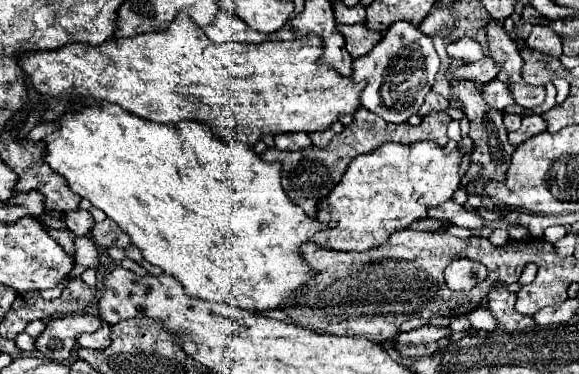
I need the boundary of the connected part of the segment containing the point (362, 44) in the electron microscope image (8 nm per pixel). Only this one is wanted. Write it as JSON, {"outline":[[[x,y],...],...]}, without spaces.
{"outline":[[[338,24],[338,32],[344,36],[346,50],[352,58],[370,52],[370,48],[382,38],[382,32],[370,32],[366,24]]]}

